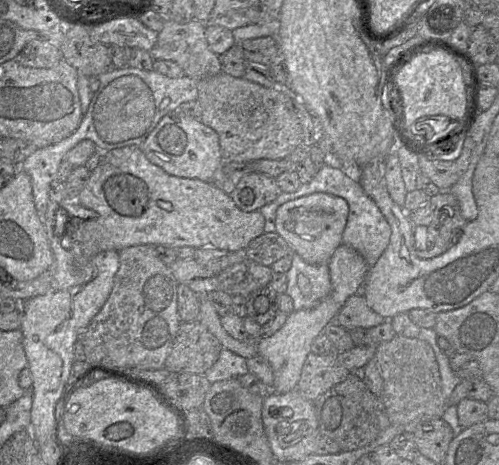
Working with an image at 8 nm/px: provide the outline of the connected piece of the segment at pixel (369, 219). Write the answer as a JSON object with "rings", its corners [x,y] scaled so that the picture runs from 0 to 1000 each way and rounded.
{"rings":[[[645,355],[637,361],[623,391],[603,396],[587,415],[565,413],[547,434],[527,443],[519,454],[531,469],[529,499],[553,499],[551,469],[555,449],[569,437],[627,415],[647,413],[689,426],[699,441],[699,460],[693,488],[687,499],[687,525],[717,540],[737,572],[747,572],[778,531],[784,510],[784,488],[762,454],[749,430],[729,411],[715,385],[717,366],[691,366]]]}

